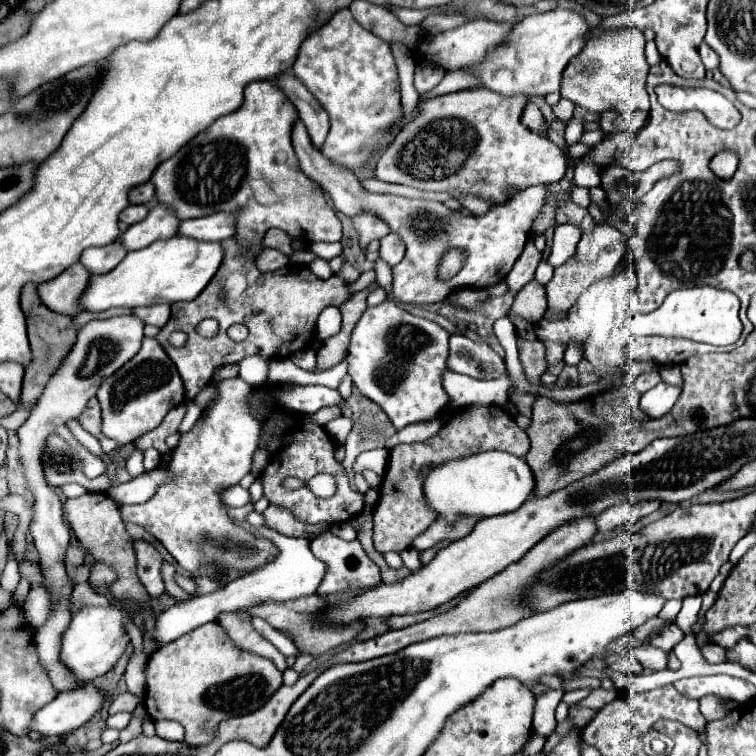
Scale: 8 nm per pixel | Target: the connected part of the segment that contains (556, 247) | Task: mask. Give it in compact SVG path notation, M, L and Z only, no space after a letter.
M572 224L558 226L554 232L553 246L548 262L556 268L569 260L576 252L580 240L580 228Z

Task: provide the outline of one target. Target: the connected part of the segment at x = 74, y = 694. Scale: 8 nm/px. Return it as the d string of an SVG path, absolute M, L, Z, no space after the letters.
M94 684L80 690L60 692L50 704L34 714L30 732L40 736L68 736L96 714L102 700L104 698Z

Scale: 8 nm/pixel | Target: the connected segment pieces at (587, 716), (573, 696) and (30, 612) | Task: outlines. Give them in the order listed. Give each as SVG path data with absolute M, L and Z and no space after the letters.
M575 705L569 707L569 716L580 729L584 728L594 718L596 713L595 710L590 708L581 708Z
M580 688L580 690L572 690L572 692L564 692L562 700L564 700L566 704L576 704L576 702L584 700L588 694L590 694L590 688Z
M34 584L34 586L30 588L30 594L28 594L26 604L24 604L26 620L28 620L32 626L40 628L42 622L46 620L48 612L50 612L50 598L48 598L48 594L46 594L46 590L44 590L42 586L36 586L36 584Z

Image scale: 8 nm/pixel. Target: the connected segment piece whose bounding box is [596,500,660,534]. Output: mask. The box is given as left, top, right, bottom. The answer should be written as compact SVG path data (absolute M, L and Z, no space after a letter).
M650 500L650 502L638 502L638 504L618 504L612 506L608 510L604 510L598 518L596 518L596 528L598 532L610 532L612 528L624 526L624 524L636 524L640 518L652 514L654 510L660 508L658 500Z

